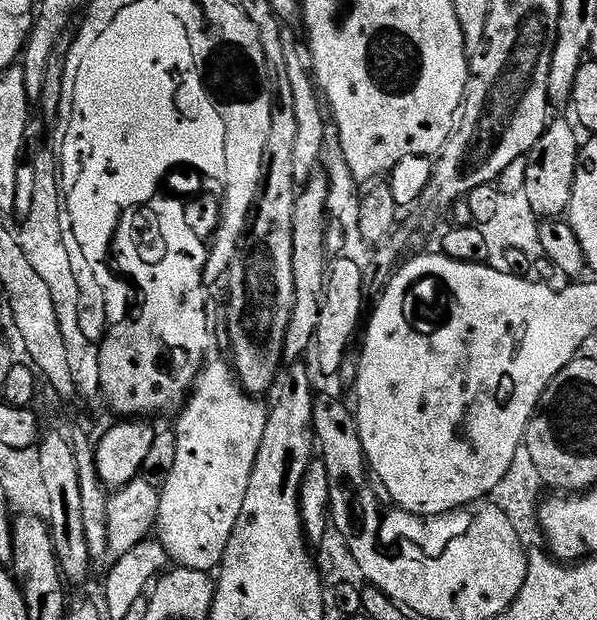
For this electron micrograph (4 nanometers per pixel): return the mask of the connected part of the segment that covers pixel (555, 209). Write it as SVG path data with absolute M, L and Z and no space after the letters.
M552 121L525 158L527 167L523 170L523 190L527 193L531 214L543 220L555 220L566 215L573 196L573 176L577 172L581 138L575 135L576 127L572 126L567 122Z

